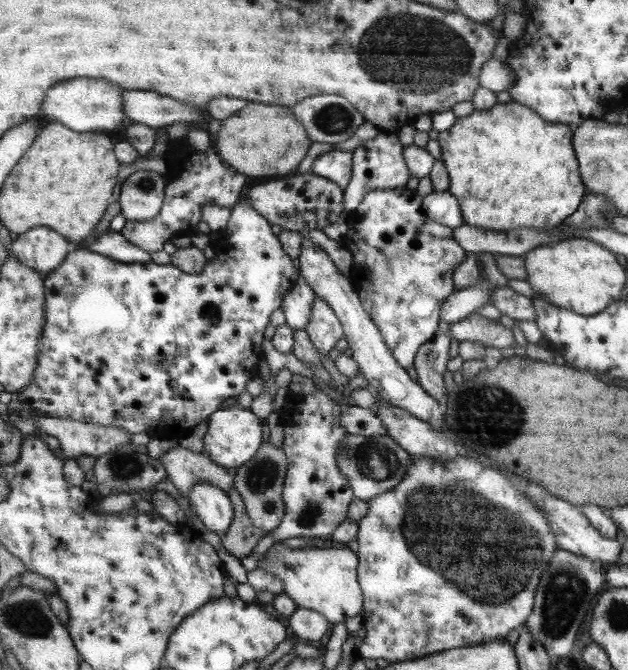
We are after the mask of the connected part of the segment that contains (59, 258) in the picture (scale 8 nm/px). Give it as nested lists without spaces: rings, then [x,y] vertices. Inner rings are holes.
[[[38,226],[13,240],[9,251],[21,263],[48,277],[65,261],[66,254],[71,250],[65,236],[46,226]]]

